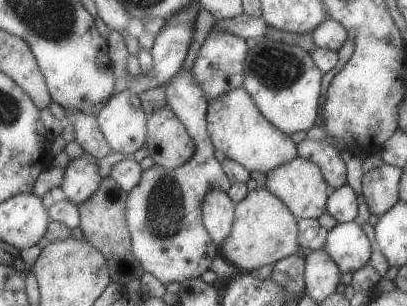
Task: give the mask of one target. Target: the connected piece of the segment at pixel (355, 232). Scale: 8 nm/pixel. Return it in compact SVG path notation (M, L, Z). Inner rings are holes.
M354 221L338 223L329 231L324 247L342 274L355 273L370 263L374 249L362 227Z

